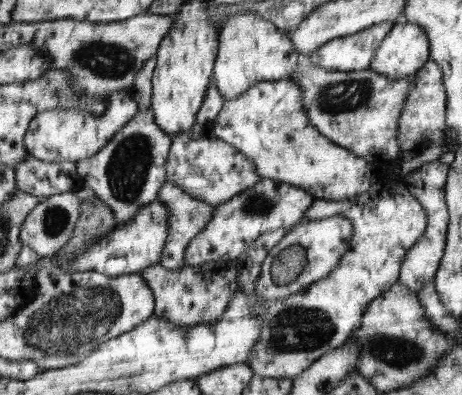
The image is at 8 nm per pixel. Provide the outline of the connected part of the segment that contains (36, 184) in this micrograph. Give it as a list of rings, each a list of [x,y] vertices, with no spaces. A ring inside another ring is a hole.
[[[32,154],[14,170],[17,190],[38,196],[40,199],[75,191],[77,185],[84,186],[77,173],[75,162],[46,162],[34,158]]]

